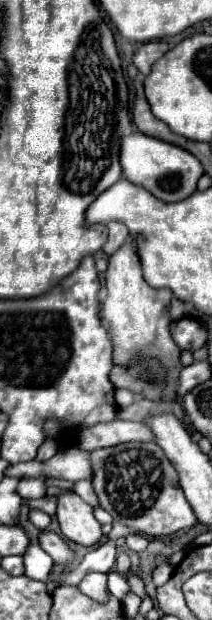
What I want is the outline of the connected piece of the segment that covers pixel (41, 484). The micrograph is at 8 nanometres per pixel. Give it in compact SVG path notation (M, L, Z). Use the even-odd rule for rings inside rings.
M21 479L17 493L25 499L39 499L43 497L47 491L47 485L43 479Z

